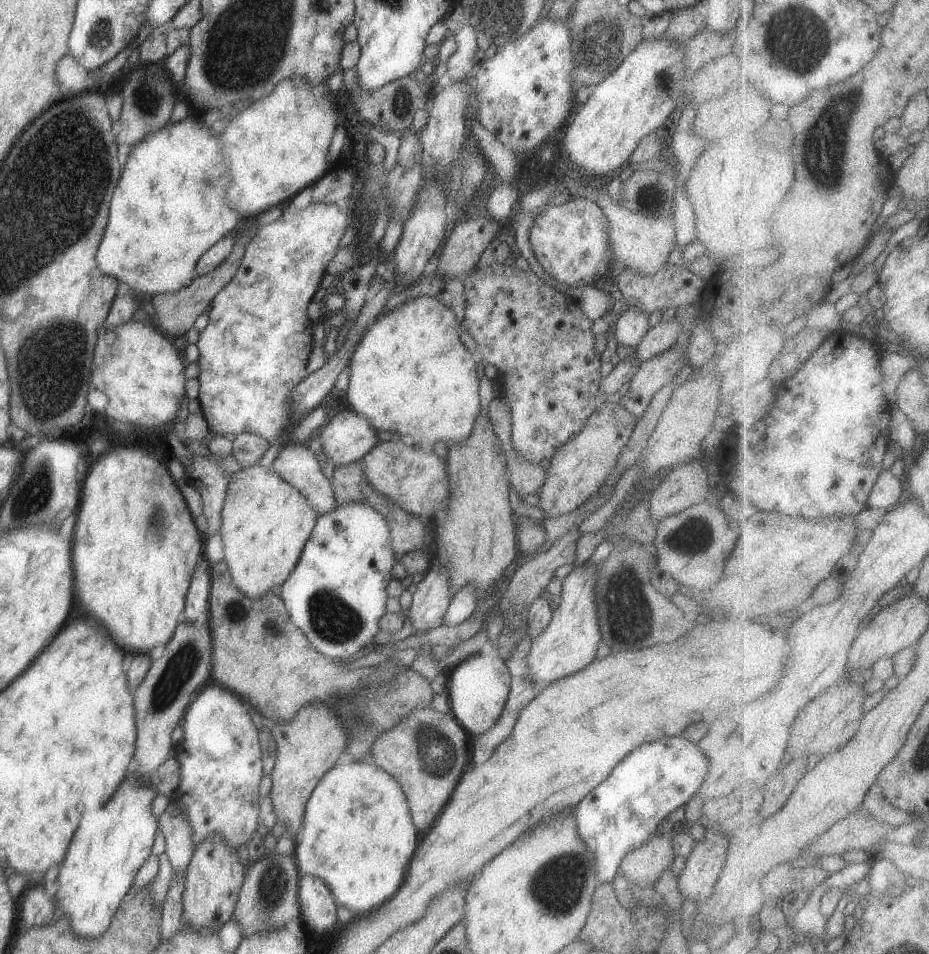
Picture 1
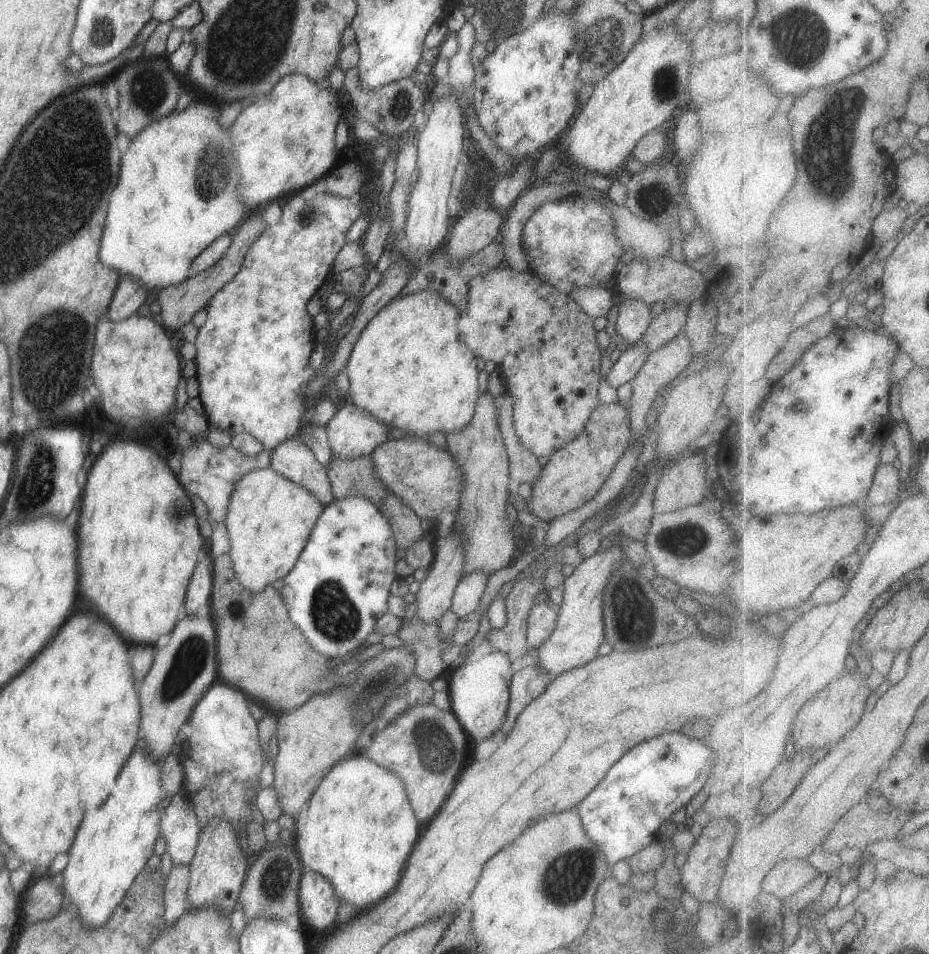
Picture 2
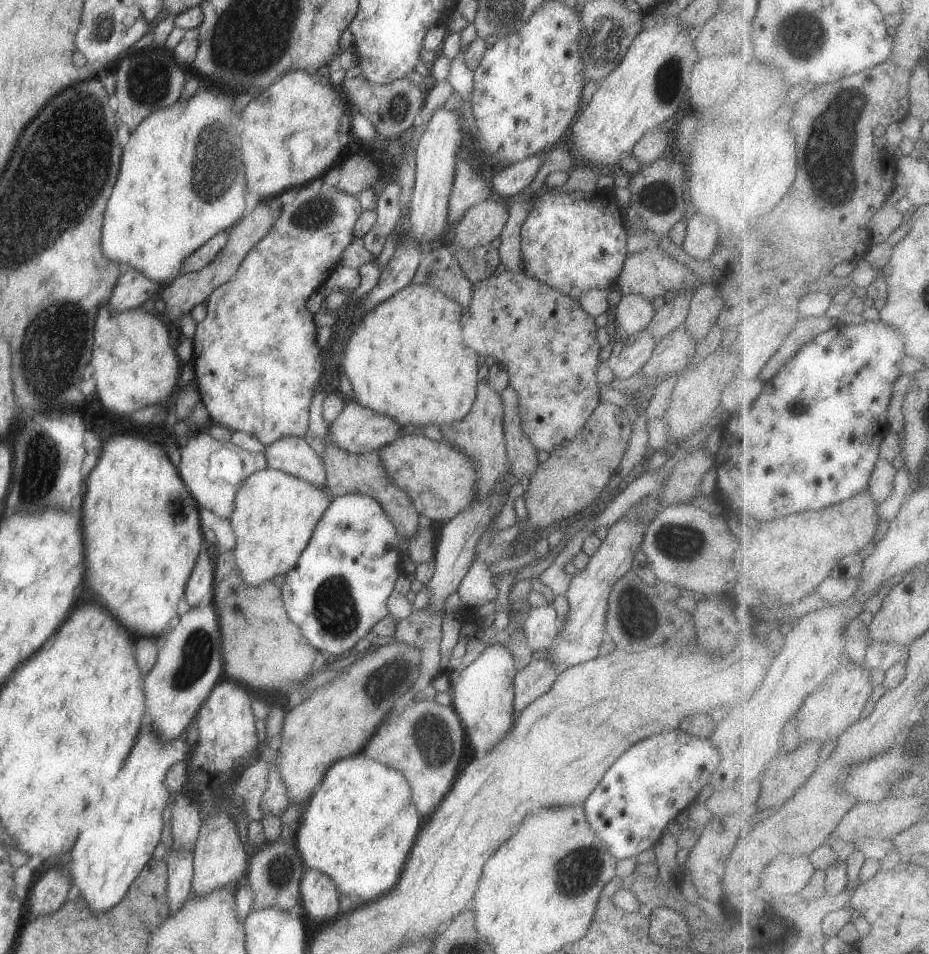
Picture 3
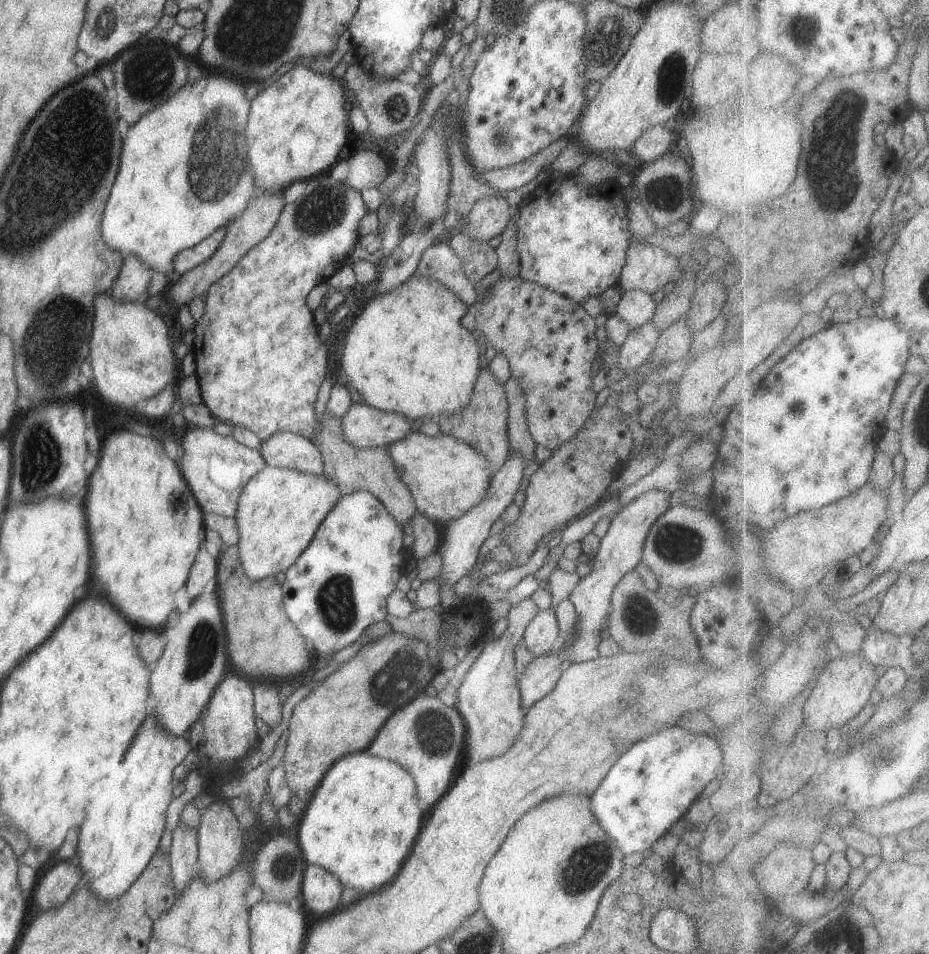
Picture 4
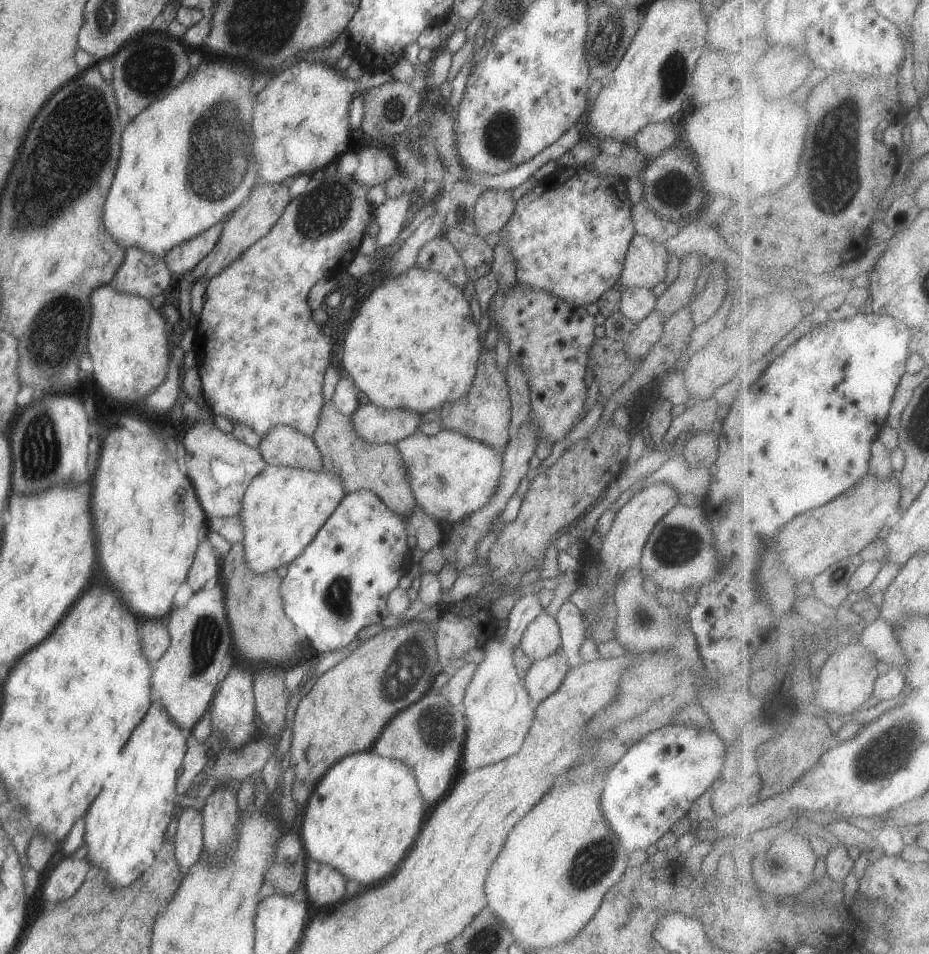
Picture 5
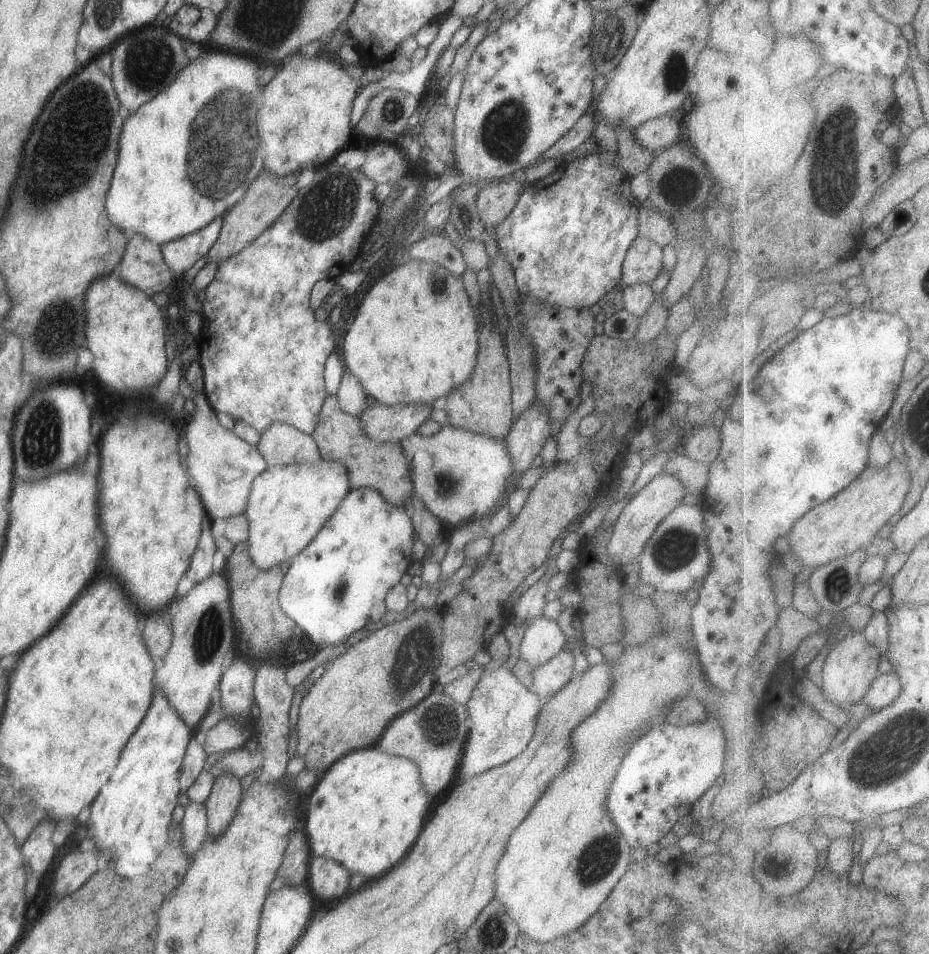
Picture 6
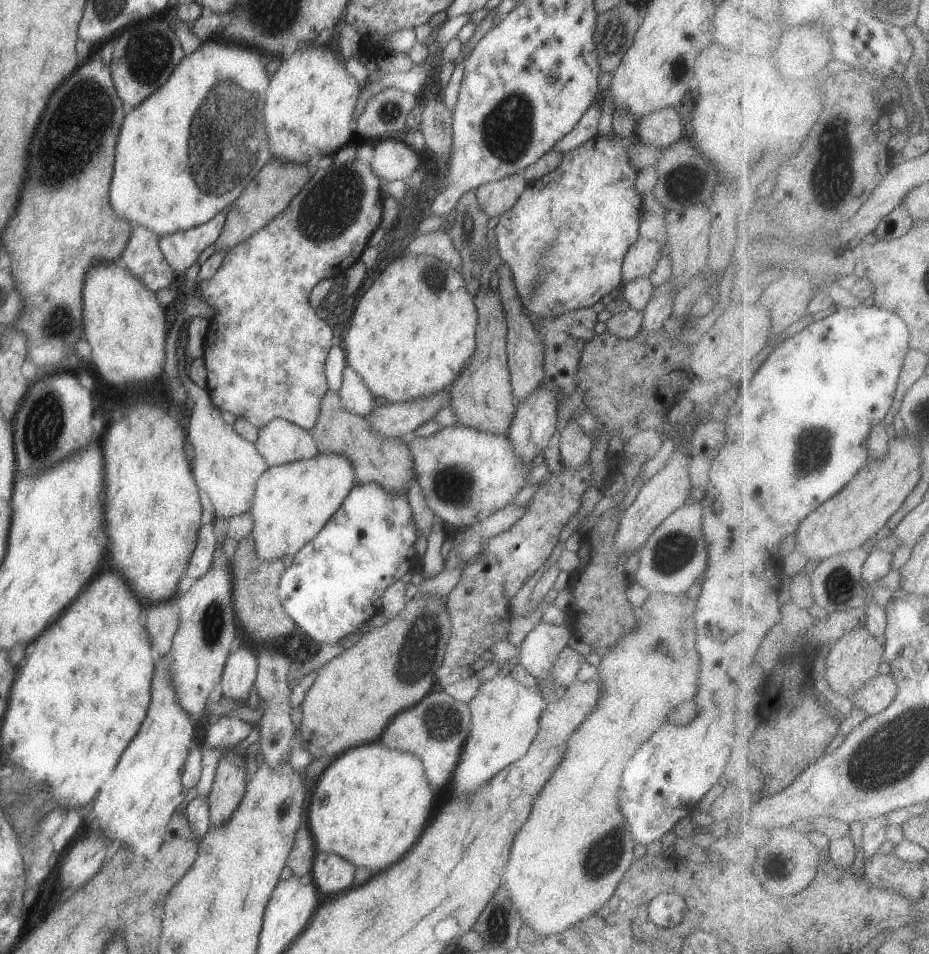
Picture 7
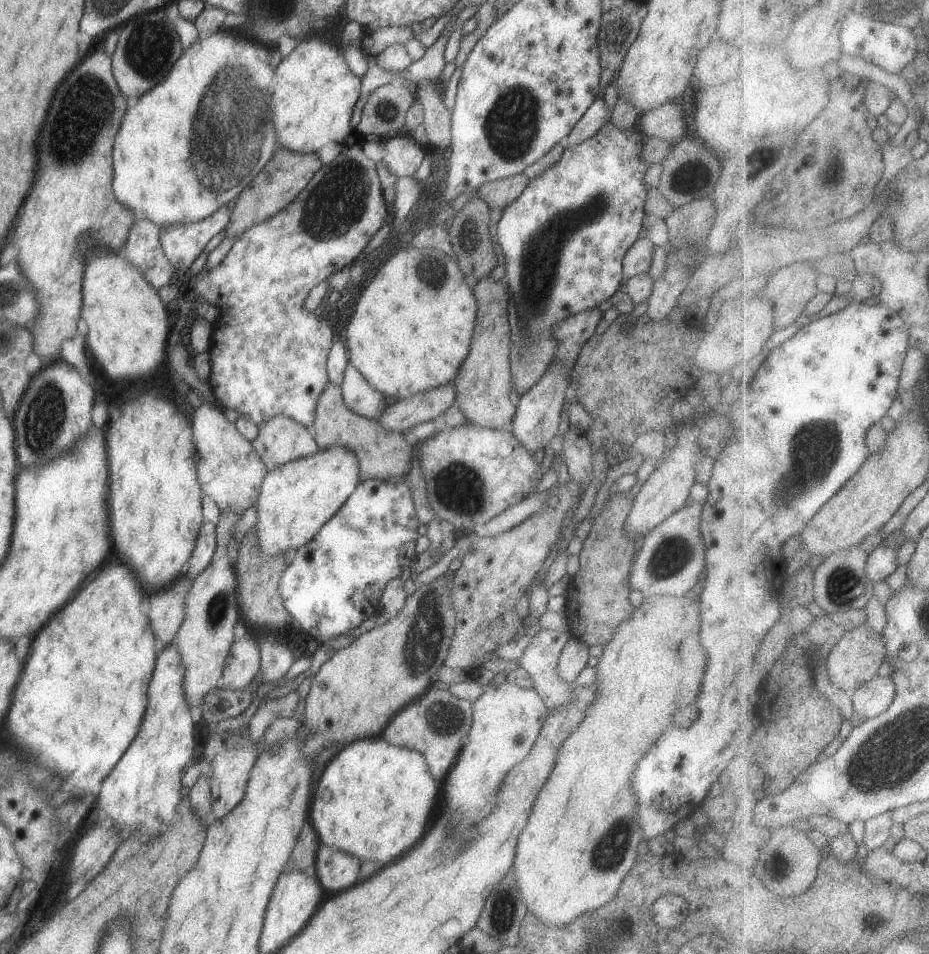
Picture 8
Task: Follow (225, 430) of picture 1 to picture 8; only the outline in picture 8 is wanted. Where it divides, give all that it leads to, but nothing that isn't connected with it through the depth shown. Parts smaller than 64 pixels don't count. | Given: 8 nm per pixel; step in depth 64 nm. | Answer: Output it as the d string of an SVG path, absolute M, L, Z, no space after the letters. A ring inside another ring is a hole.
M351 141L348 145L351 151L356 153L356 160L352 156L342 156L342 153L340 153L338 158L336 157L330 164L322 166L320 172L314 174L312 180L308 182L308 186L284 210L280 210L280 212L270 216L268 220L264 220L264 222L260 222L242 233L235 240L232 248L220 264L211 269L204 267L196 276L192 276L193 291L200 299L219 307L220 310L226 307L225 315L222 314L221 318L213 325L214 330L212 331L212 340L209 346L211 366L209 384L212 386L212 394L214 394L216 403L220 408L236 410L238 414L250 417L258 426L278 415L292 418L292 420L296 420L296 422L300 422L300 424L304 424L308 428L314 422L318 398L330 383L327 372L327 358L334 341L340 334L334 334L330 322L318 320L318 316L312 316L312 312L308 312L304 308L304 300L306 300L308 292L316 284L320 284L322 280L330 278L336 270L342 270L344 266L348 266L348 264L352 264L356 260L356 256L359 256L368 242L376 235L376 232L385 225L390 212L382 192L377 164L372 159L368 160L366 158L363 146L360 146L360 144Z

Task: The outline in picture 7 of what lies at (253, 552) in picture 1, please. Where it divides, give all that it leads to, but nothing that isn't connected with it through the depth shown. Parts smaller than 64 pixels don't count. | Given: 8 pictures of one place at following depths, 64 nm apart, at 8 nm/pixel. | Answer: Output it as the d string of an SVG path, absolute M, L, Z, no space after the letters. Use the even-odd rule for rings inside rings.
M319 454L316 458L286 463L266 469L258 478L256 494L249 510L254 520L251 536L254 538L256 554L260 560L272 562L286 554L296 554L322 530L332 515L342 506L348 493L355 487L354 466L344 454Z

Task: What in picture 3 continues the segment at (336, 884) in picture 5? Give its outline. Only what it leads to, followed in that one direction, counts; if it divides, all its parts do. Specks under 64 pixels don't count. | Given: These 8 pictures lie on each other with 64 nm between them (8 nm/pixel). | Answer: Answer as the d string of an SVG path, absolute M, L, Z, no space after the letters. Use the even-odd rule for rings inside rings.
M306 869L299 890L304 916L308 916L312 922L326 924L338 916L340 892L336 882L330 880L324 872Z

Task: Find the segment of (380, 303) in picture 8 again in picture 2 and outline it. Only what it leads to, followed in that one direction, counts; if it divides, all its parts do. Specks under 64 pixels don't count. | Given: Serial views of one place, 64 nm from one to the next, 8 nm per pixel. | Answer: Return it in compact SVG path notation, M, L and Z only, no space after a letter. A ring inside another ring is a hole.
M431 289L390 302L361 332L361 337L349 355L344 372L350 379L348 396L351 404L390 429L398 428L408 436L416 436L428 442L434 434L446 436L454 431L462 431L476 413L481 391L475 354L459 338L459 317L460 312L456 306Z

